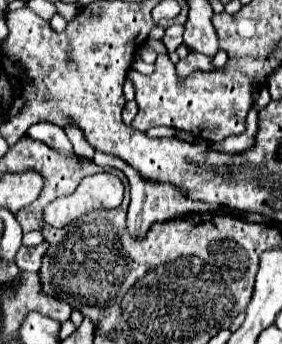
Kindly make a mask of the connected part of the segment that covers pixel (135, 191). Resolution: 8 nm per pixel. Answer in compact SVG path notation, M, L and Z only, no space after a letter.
M96 153L94 159L92 159L96 165L100 167L116 167L120 171L124 171L124 175L128 177L130 181L130 207L128 207L128 231L134 235L134 237L142 237L146 235L146 231L150 229L152 223L156 223L158 219L160 221L170 221L170 219L176 219L176 217L182 217L186 213L206 213L210 211L212 207L208 203L202 203L202 201L194 201L190 197L186 197L186 193L182 193L178 187L170 185L170 183L154 183L154 181L148 181L144 179L138 171L134 171L126 161L114 157L114 155L106 155L106 153Z

